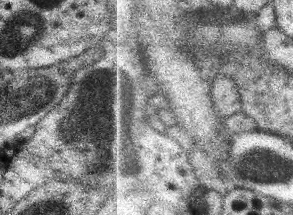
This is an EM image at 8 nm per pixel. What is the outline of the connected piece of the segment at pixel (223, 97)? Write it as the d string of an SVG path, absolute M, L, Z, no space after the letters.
M221 73L213 83L213 100L216 101L216 111L220 112L220 116L231 118L233 114L245 111L237 81L232 76Z

